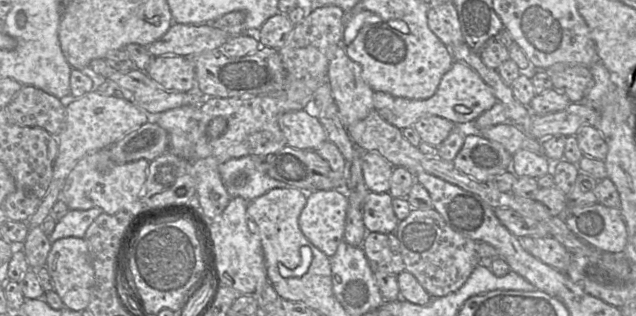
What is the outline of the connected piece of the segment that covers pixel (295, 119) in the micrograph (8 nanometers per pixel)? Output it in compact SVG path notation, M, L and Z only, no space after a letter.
M310 109L282 114L279 126L287 145L295 149L316 151L328 141L326 130Z

